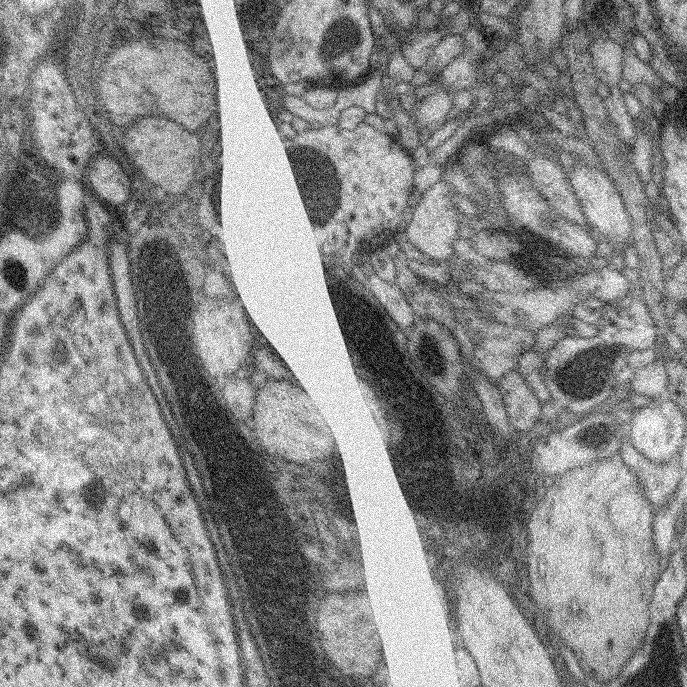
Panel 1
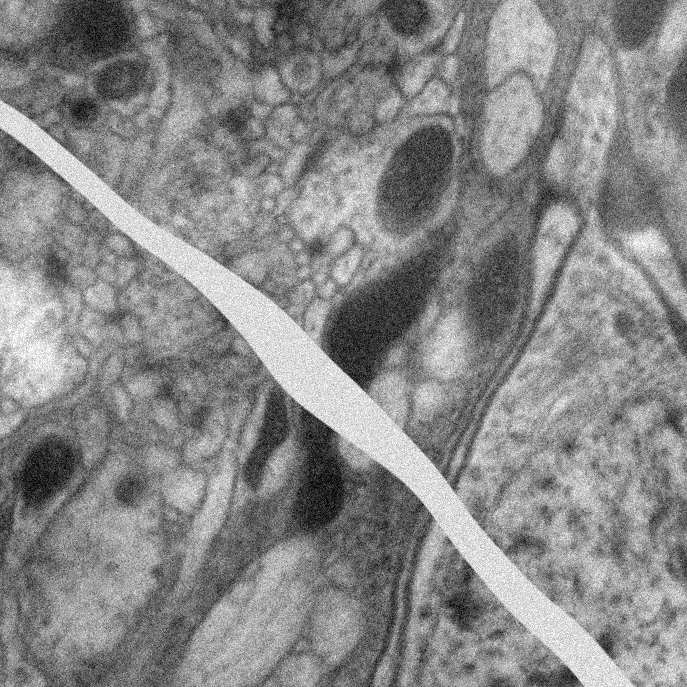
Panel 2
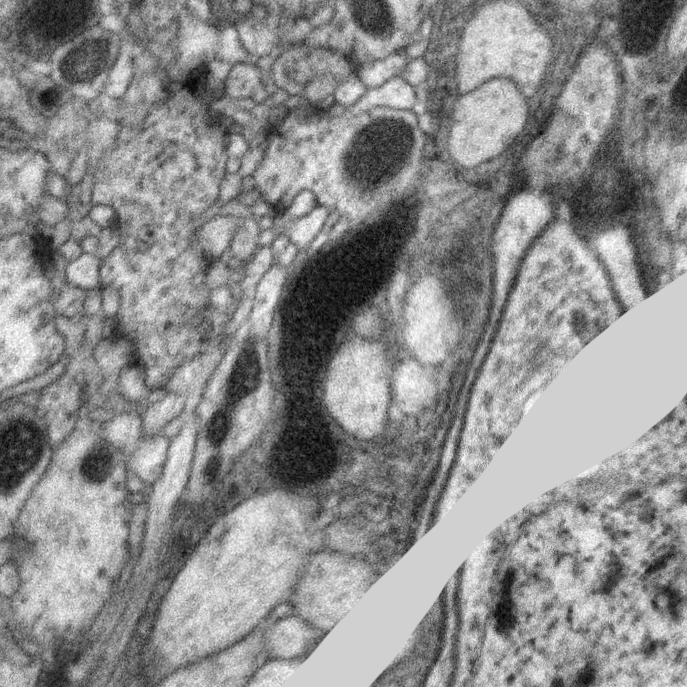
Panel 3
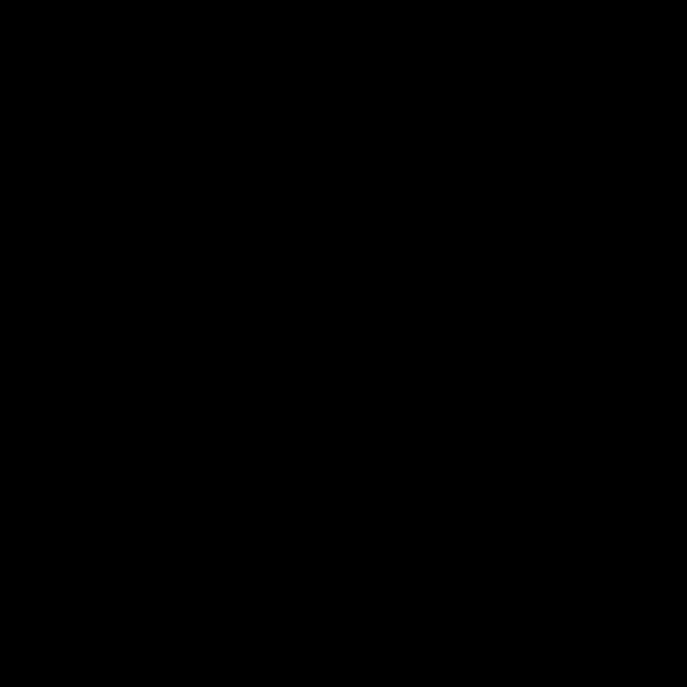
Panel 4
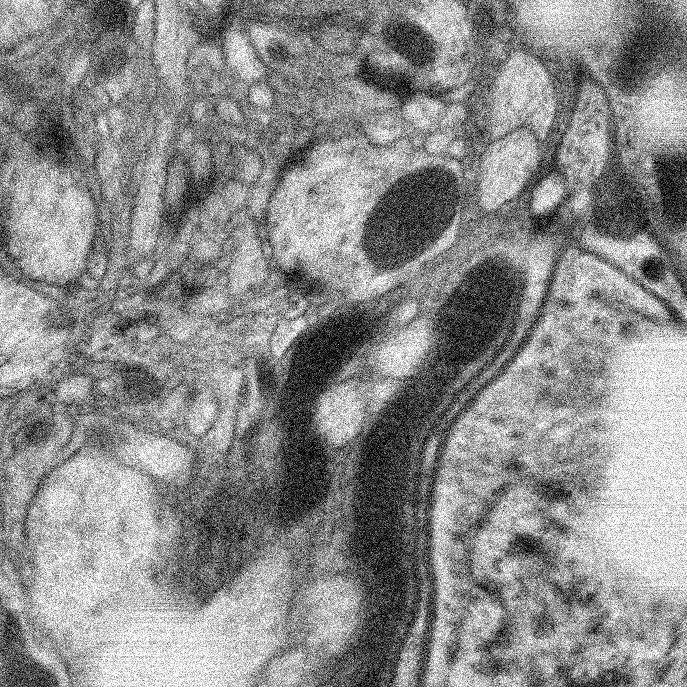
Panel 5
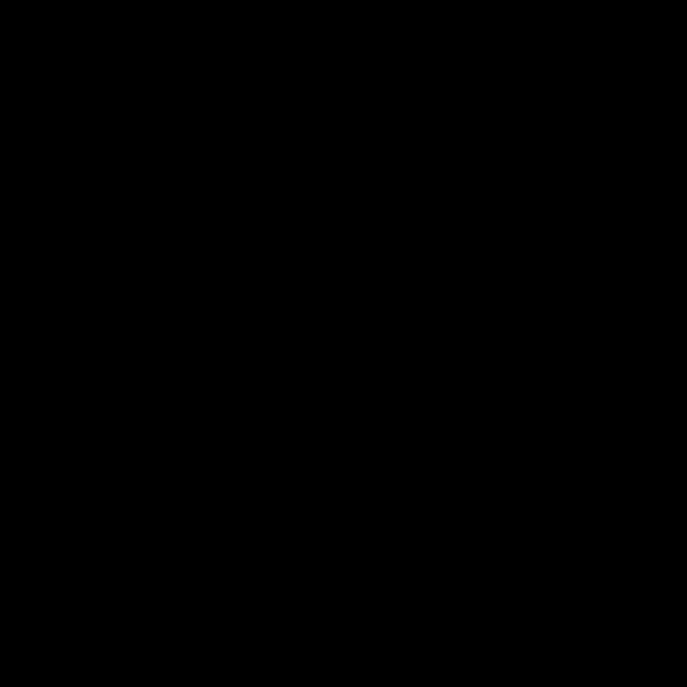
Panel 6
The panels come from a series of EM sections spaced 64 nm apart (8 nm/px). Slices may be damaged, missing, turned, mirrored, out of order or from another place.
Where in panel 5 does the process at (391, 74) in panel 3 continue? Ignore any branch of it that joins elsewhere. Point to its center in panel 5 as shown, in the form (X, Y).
(421, 110)

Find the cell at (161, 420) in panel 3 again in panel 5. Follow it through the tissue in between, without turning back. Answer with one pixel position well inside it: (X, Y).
(204, 406)

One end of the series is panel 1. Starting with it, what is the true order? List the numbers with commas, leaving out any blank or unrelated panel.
1, 5, 2, 3

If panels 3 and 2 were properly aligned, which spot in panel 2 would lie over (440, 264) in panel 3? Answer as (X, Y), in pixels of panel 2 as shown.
(473, 291)

